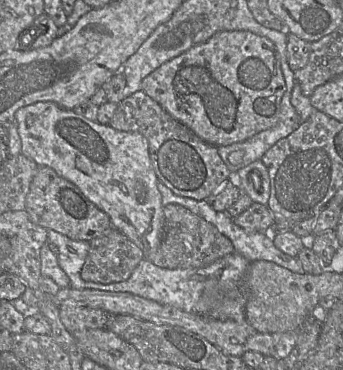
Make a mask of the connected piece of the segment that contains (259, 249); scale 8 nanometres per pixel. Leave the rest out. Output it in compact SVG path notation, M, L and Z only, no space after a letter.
M160 181L158 182L157 188L162 195L163 207L168 204L179 204L186 207L194 214L204 218L206 221L213 224L219 230L219 232L221 232L223 235L229 238L234 246L235 252L242 255L249 262L265 260L269 262L274 262L295 273L299 273L299 274L306 273L297 257L291 257L283 253L274 245L272 235L269 232L247 231L241 228L240 226L238 226L234 222L233 218L228 215L227 212L220 212L214 210L206 200L195 200L187 197L178 196L174 194L169 188L167 188Z

